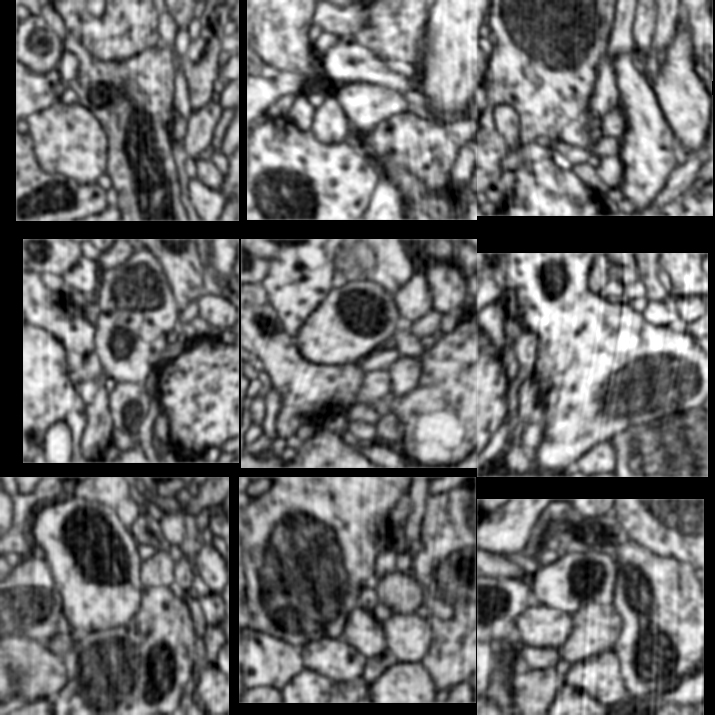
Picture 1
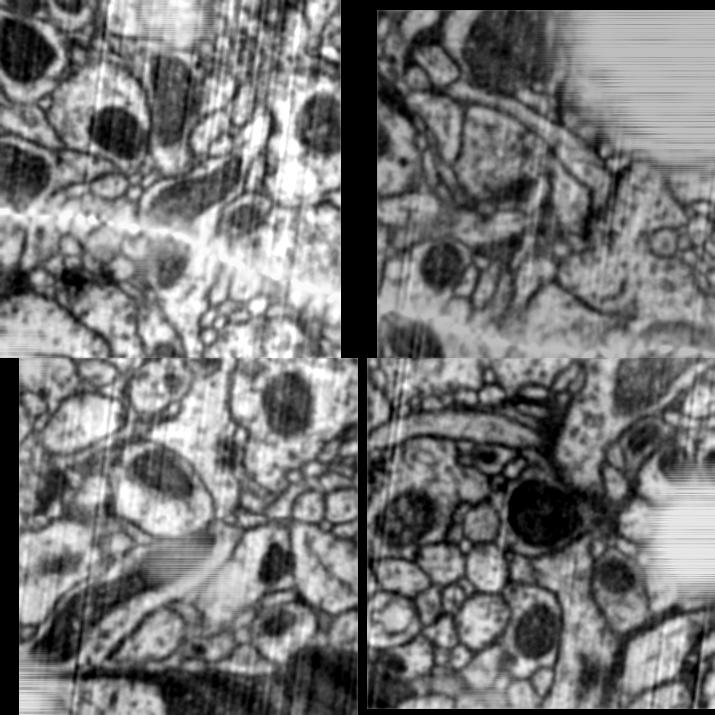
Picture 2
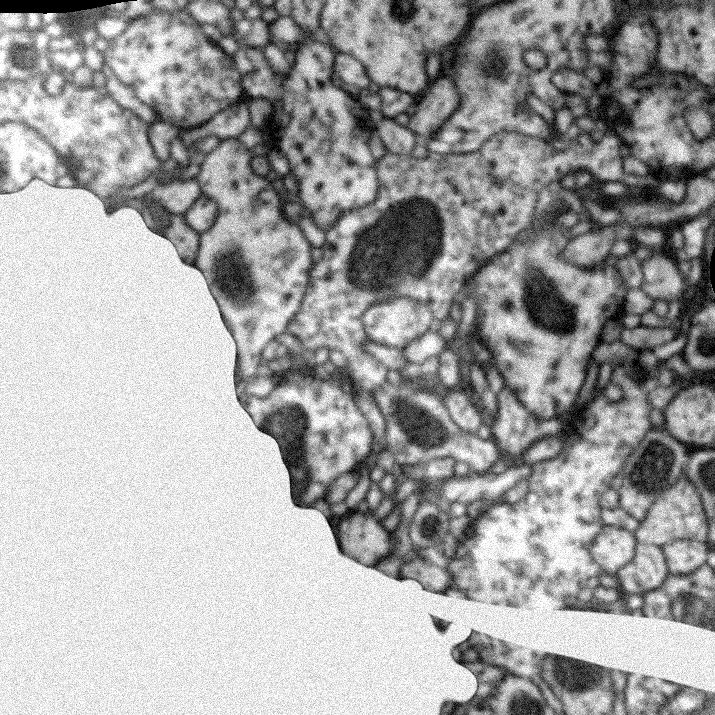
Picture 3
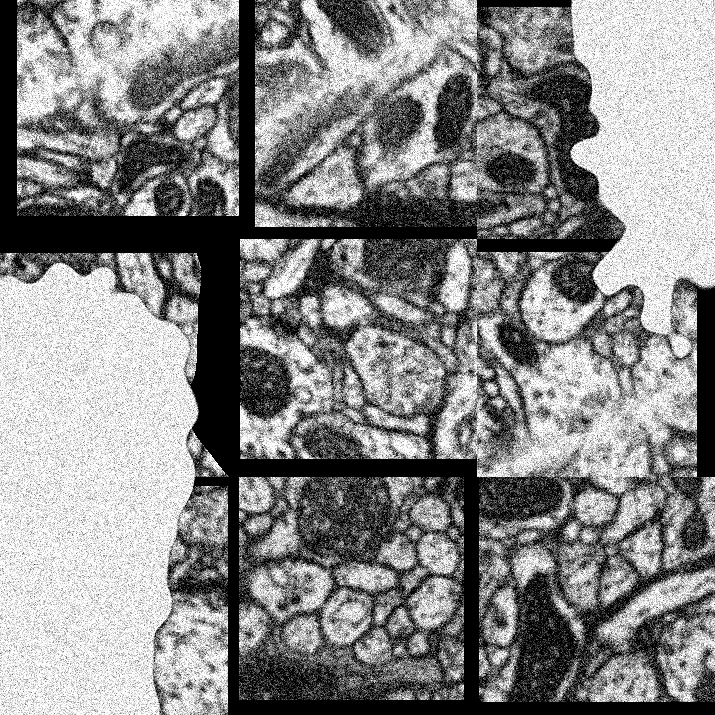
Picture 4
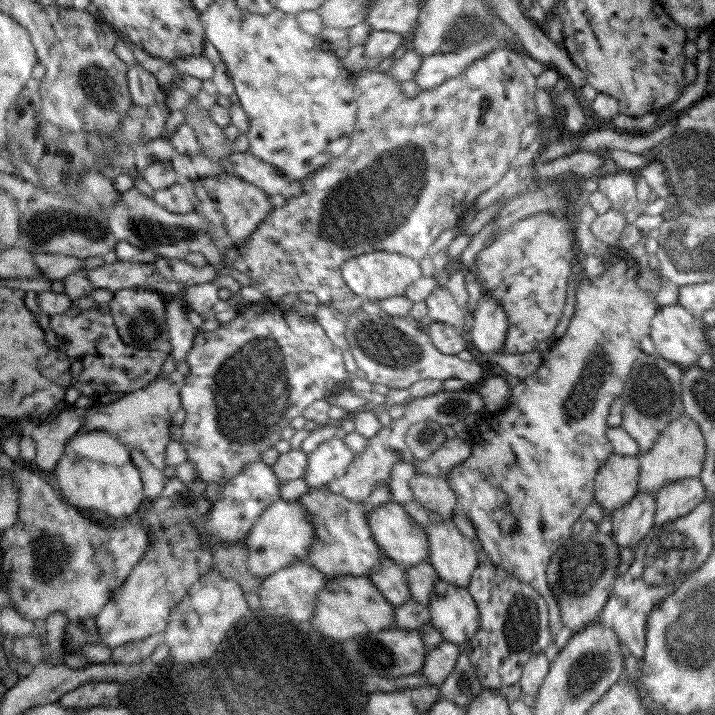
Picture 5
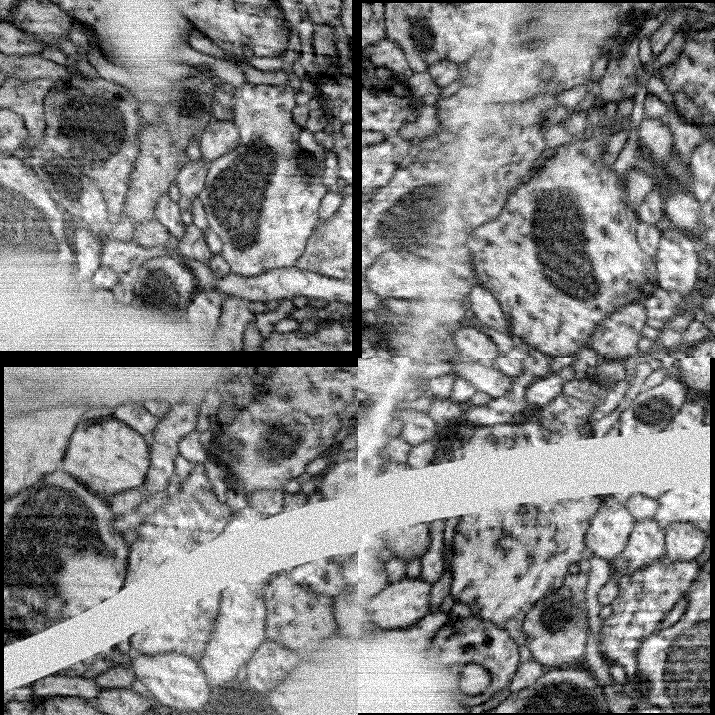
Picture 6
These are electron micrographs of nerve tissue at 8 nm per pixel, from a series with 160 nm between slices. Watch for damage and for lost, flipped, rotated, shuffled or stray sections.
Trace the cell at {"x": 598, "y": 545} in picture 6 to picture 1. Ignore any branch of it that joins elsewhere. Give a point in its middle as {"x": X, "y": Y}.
{"x": 538, "y": 626}

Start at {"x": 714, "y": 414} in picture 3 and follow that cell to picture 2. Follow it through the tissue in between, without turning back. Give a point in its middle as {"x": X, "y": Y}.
{"x": 704, "y": 399}

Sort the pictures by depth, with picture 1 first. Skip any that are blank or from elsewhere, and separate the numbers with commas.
1, 4, 2, 5, 3, 6

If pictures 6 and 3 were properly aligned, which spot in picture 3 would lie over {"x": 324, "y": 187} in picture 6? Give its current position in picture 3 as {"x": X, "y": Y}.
{"x": 313, "y": 237}

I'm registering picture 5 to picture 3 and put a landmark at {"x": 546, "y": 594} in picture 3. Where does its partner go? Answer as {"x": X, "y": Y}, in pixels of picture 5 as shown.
{"x": 540, "y": 526}

